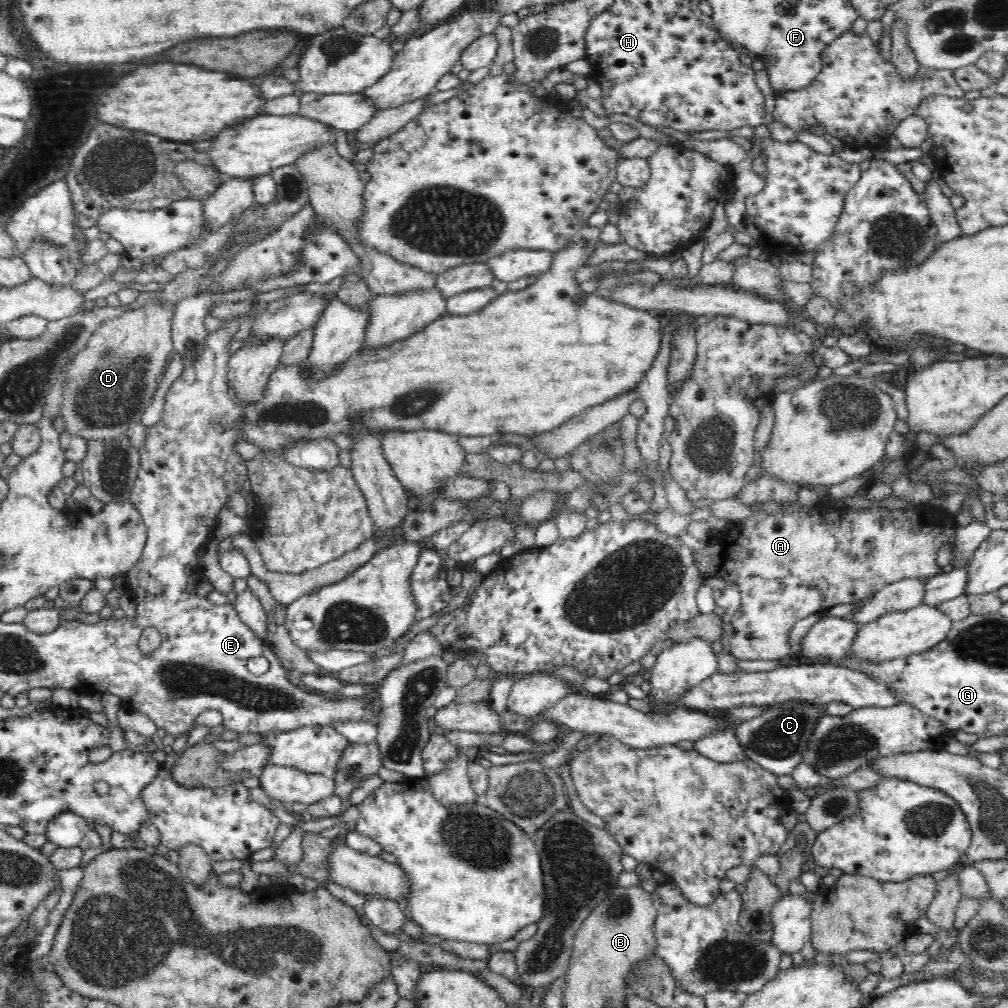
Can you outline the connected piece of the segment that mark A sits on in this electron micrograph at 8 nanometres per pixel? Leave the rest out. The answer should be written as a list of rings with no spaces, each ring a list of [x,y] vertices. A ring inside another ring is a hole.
[[[909,504],[908,509],[900,509],[894,511],[887,510],[848,510],[838,506],[838,509],[842,509],[840,514],[840,526],[836,526],[836,520],[830,520],[830,526],[810,526],[808,520],[812,515],[813,510],[808,510],[804,507],[798,510],[792,510],[790,512],[778,511],[775,514],[766,514],[765,512],[754,512],[754,514],[741,523],[728,525],[728,528],[723,531],[714,531],[712,538],[705,544],[706,546],[700,552],[694,552],[694,559],[698,562],[698,568],[700,569],[700,576],[702,580],[706,580],[710,577],[721,578],[725,580],[726,586],[723,590],[729,587],[731,583],[737,584],[742,597],[742,603],[739,610],[731,617],[731,623],[734,628],[733,635],[728,636],[725,641],[730,645],[730,654],[732,654],[738,660],[777,660],[786,658],[791,654],[790,651],[790,632],[794,628],[794,624],[798,620],[804,620],[804,618],[812,617],[816,618],[818,614],[830,610],[834,606],[840,604],[859,604],[861,605],[868,600],[872,595],[882,590],[882,588],[889,584],[898,582],[902,579],[916,578],[916,577],[933,577],[940,572],[944,572],[944,568],[940,568],[936,558],[938,556],[938,550],[944,545],[944,542],[950,538],[950,542],[953,543],[952,560],[948,566],[948,570],[959,569],[962,567],[968,568],[968,564],[958,562],[955,559],[955,547],[956,547],[956,526],[954,515],[948,515],[943,511],[934,508],[930,504],[914,505]]]

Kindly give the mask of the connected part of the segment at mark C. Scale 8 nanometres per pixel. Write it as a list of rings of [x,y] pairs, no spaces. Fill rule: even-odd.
[[[805,702],[774,704],[763,715],[736,726],[734,733],[748,759],[757,762],[776,776],[792,775],[792,770],[801,762],[808,740],[816,728],[817,720],[824,714],[826,711],[822,705]]]

